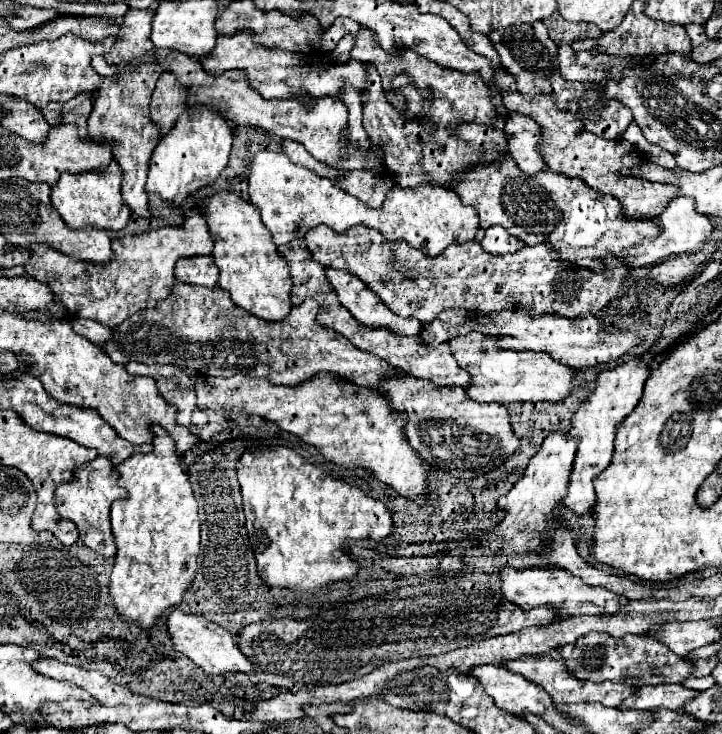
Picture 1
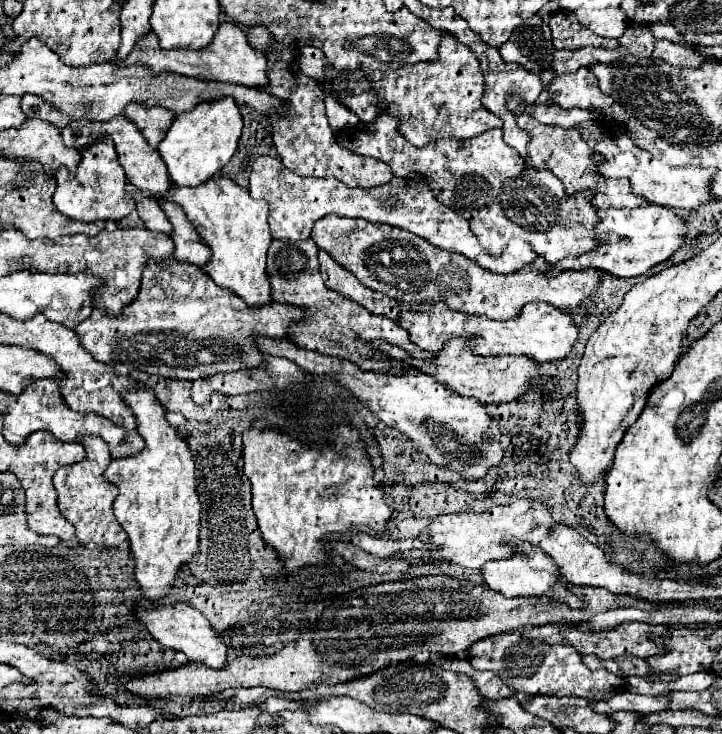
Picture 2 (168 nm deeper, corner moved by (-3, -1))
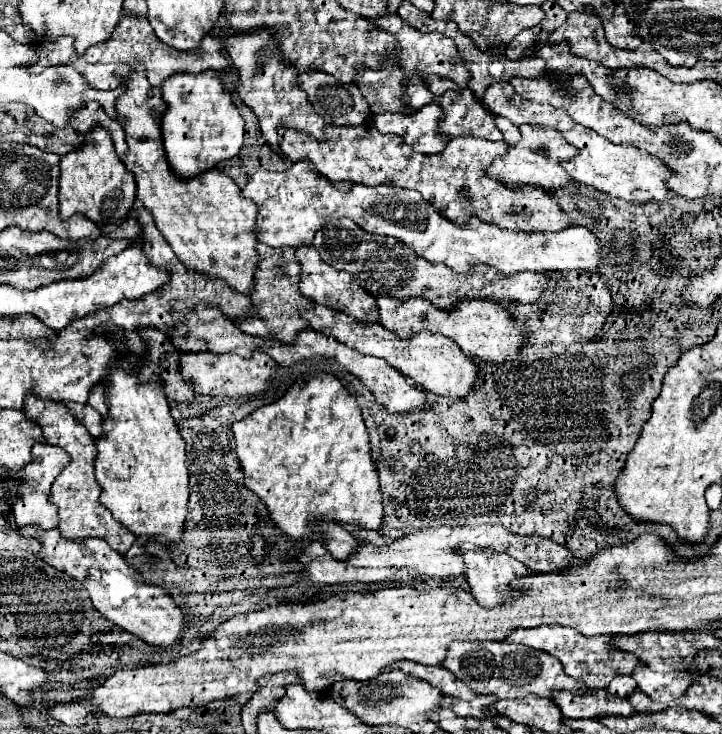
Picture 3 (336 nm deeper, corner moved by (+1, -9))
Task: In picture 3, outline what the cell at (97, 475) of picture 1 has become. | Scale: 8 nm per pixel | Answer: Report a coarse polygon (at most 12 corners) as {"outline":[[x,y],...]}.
{"outline":[[60,401],[24,415],[70,463],[52,483],[60,533],[98,537],[124,555],[136,535],[100,505],[94,437]]}

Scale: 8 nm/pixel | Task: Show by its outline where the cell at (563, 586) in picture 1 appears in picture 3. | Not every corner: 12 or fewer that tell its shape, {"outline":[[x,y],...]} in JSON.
{"outline":[[462,545],[464,577],[486,607],[528,575],[508,553]]}

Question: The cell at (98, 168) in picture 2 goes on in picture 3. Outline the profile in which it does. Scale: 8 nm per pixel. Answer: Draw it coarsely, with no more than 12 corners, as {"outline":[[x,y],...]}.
{"outline":[[104,127],[60,161],[60,217],[118,223],[136,181]]}

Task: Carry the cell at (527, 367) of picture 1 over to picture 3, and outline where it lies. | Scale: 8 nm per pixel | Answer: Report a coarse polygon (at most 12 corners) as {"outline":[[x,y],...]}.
{"outline":[[326,305],[312,329],[380,357],[436,395],[466,397],[478,367],[444,335],[404,341]]}

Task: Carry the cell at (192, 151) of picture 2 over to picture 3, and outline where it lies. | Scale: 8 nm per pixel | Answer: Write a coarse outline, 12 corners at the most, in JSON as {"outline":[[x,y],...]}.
{"outline":[[222,73],[160,89],[164,149],[192,179],[238,155],[244,119]]}

